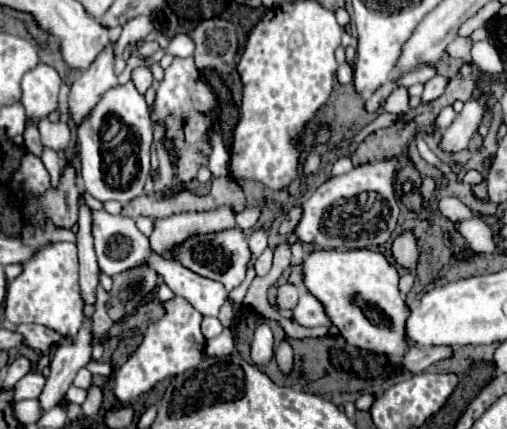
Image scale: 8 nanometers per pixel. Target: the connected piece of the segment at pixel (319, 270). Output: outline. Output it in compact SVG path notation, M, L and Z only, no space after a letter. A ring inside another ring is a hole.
M313 250L303 262L301 262L301 274L303 274L303 286L309 294L313 294L325 308L325 314L329 316L331 324L339 328L341 336L357 348L371 350L371 352L385 352L389 358L401 356L407 350L407 342L403 338L403 322L407 318L407 306L397 290L397 272L387 262L387 258L381 252L375 250Z

